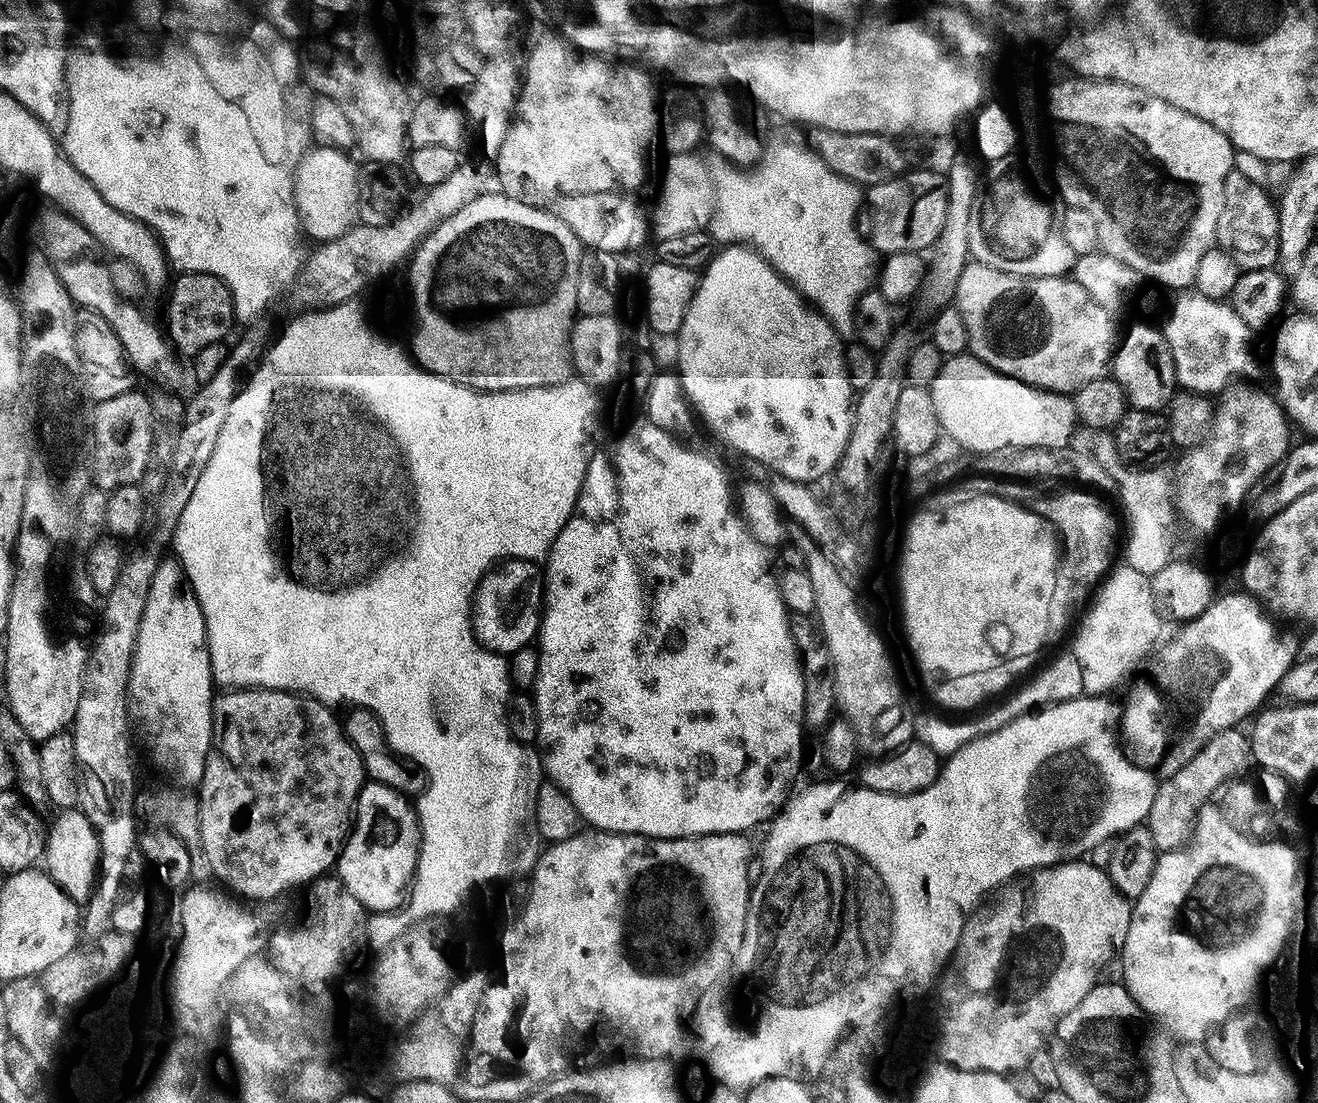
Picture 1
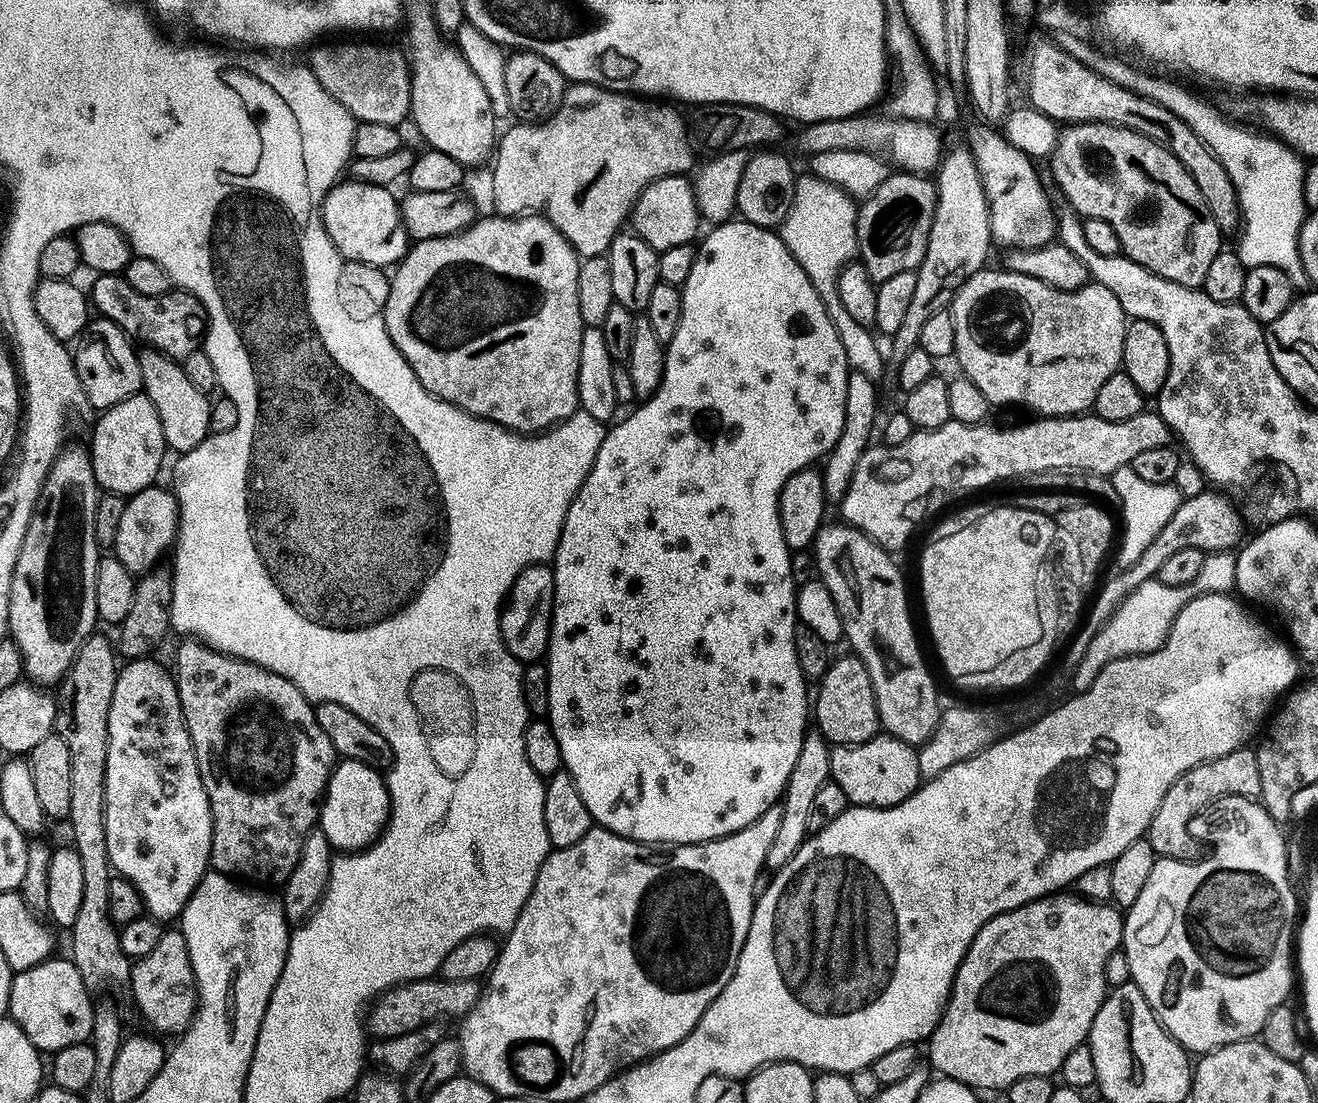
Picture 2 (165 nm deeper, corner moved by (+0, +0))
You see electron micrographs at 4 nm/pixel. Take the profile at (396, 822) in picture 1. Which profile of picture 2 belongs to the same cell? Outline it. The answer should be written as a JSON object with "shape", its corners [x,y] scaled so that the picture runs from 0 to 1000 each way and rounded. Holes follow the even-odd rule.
{"shape":[[[259,688],[253,696],[246,716],[246,724],[243,731],[241,750],[247,756],[253,770],[263,774],[275,771],[285,761],[294,746],[297,725],[294,722],[294,713],[291,703],[285,701],[286,697],[281,693]]]}

